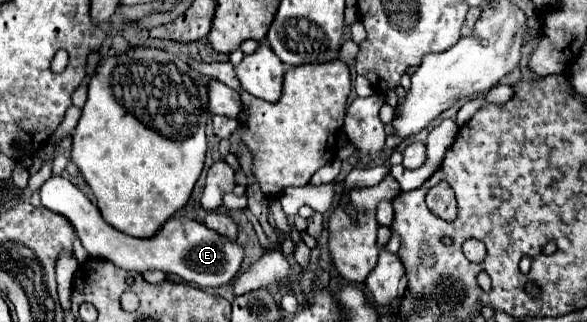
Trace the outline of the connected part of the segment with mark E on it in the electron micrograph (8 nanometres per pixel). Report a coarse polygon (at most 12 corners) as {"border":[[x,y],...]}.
{"border":[[66,177],[40,187],[92,257],[200,287],[232,281],[244,257],[186,217],[150,239],[110,227]]}

